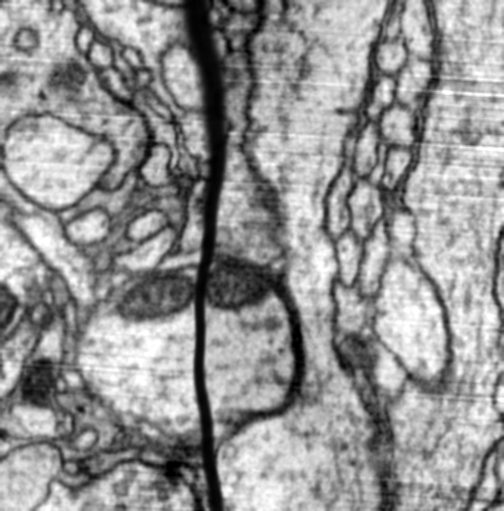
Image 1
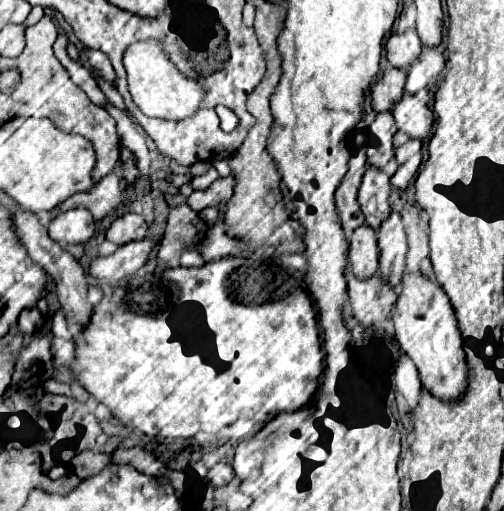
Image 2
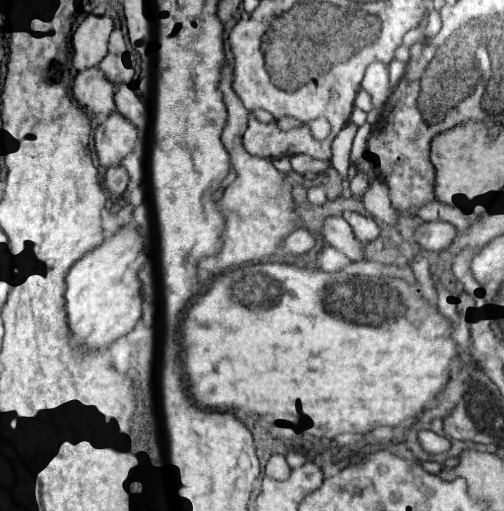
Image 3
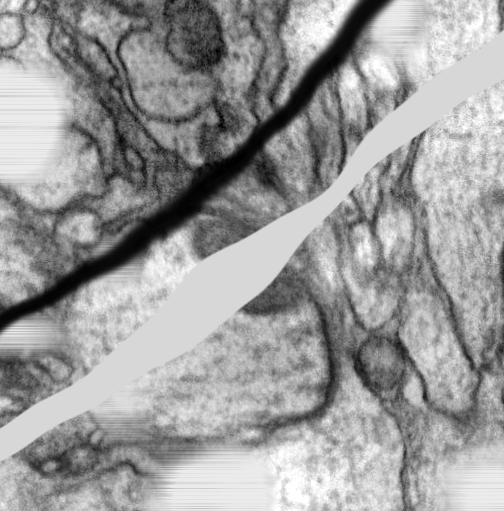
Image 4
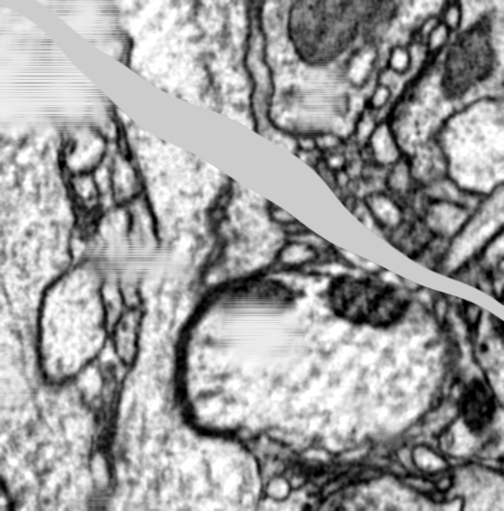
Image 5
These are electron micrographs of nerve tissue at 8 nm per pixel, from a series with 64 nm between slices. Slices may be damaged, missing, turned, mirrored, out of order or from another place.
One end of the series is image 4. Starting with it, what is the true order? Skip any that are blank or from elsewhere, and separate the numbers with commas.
4, 2, 1, 5, 3

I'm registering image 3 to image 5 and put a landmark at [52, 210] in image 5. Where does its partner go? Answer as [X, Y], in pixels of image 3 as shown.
[82, 190]

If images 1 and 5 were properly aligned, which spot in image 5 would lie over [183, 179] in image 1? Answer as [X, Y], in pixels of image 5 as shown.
[358, 160]

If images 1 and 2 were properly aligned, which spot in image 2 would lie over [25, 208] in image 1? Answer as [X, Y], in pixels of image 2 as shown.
[9, 210]

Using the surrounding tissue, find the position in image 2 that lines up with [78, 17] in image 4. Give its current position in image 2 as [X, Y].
[82, 26]

